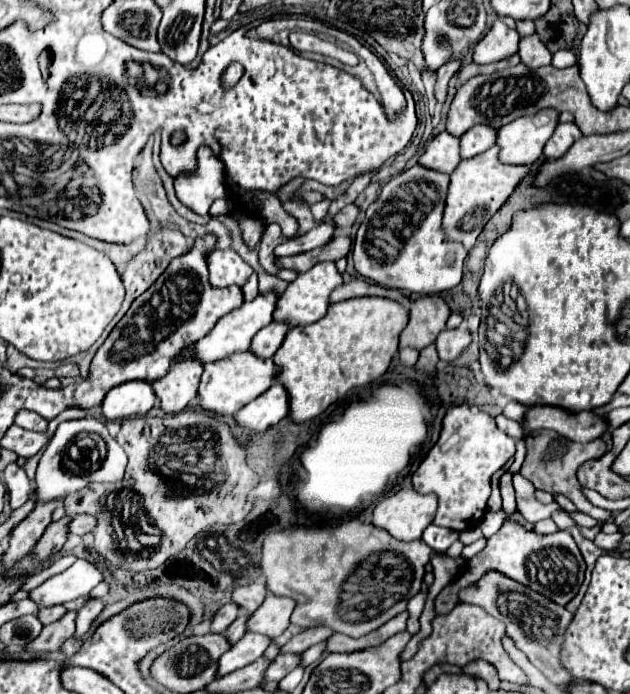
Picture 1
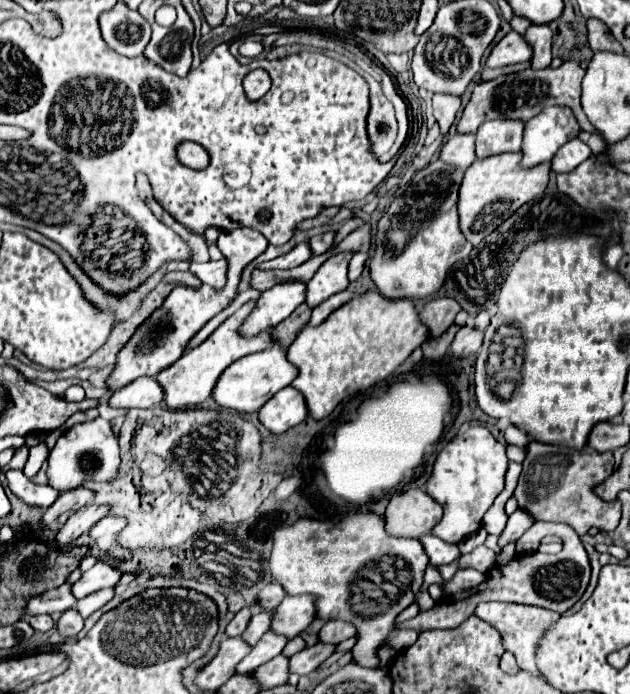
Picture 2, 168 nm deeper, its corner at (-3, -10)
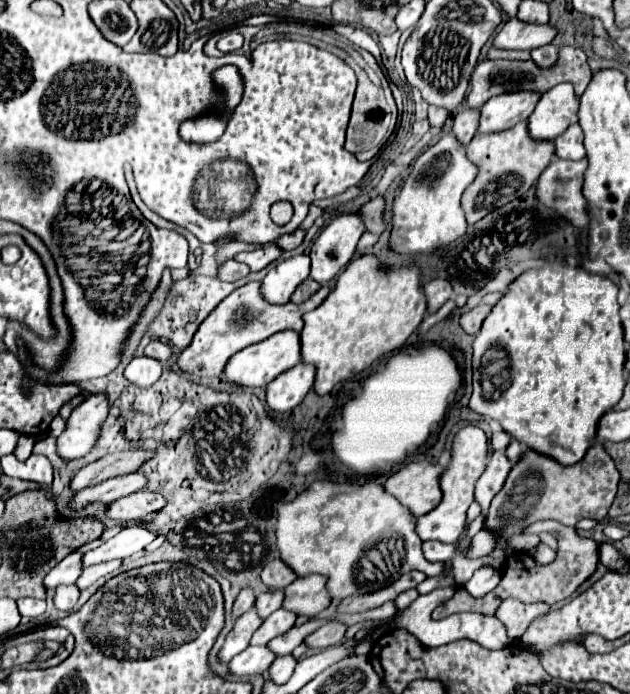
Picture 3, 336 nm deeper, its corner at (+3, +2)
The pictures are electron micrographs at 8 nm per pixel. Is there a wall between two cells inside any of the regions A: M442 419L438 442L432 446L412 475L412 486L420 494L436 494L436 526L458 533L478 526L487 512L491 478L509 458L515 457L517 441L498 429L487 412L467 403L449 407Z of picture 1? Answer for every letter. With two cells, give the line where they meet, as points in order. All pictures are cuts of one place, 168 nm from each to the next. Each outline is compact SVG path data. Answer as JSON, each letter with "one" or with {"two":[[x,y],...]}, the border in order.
{"A":"one"}

